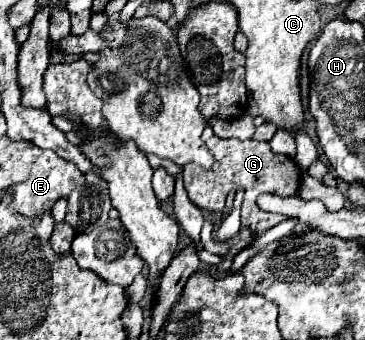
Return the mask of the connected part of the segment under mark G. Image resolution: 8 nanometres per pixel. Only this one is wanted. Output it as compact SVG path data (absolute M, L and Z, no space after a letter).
M213 136L211 140L207 140L207 148L209 152L215 156L215 162L209 170L203 170L195 164L187 164L183 168L183 184L185 190L189 194L189 200L199 206L199 208L207 208L209 206L225 206L225 198L229 192L243 188L245 190L243 203L241 206L241 228L249 228L251 234L255 238L259 238L261 234L265 234L269 228L273 228L279 222L285 222L283 214L265 214L257 208L255 198L261 192L267 190L271 194L279 194L279 196L291 196L299 192L299 182L301 182L301 170L299 166L283 154L275 154L269 148L269 142L257 142L257 140L221 140L217 136Z

